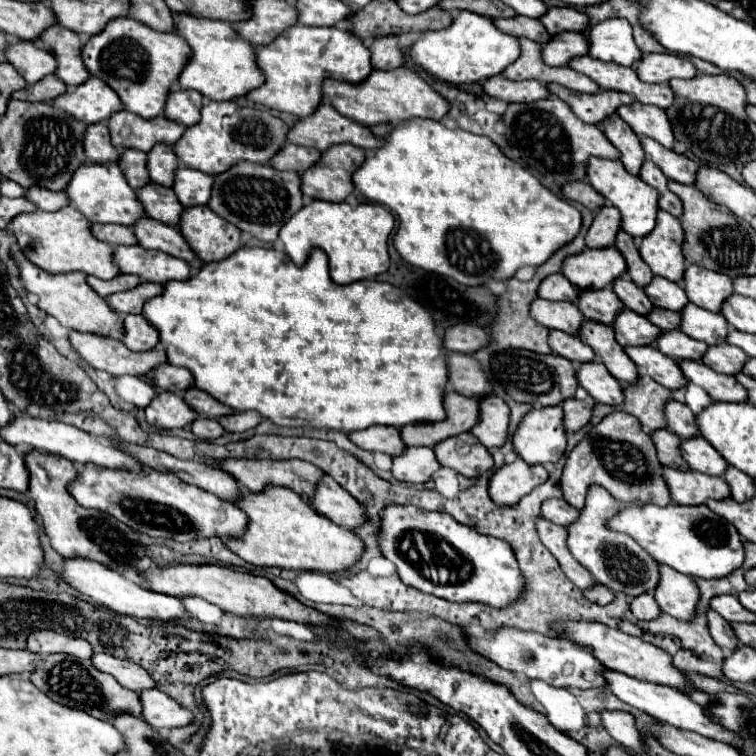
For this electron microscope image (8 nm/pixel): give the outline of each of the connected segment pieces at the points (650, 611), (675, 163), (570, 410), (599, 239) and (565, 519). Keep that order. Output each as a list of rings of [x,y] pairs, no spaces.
[[[639,595],[637,599],[633,599],[631,611],[639,621],[653,621],[661,615],[661,609],[653,595]]]
[[[641,139],[641,145],[645,147],[647,159],[651,159],[671,181],[683,183],[683,185],[695,185],[697,177],[697,163],[687,159],[685,155],[677,155],[675,151],[669,151],[661,147],[653,139]]]
[[[589,397],[585,401],[579,401],[579,399],[569,399],[565,401],[563,405],[563,411],[565,411],[565,429],[569,433],[575,433],[579,429],[583,429],[591,415],[593,415],[593,407],[595,407],[595,401]]]
[[[605,205],[595,215],[595,221],[593,221],[591,229],[587,231],[587,237],[585,237],[587,247],[589,249],[613,247],[619,229],[621,229],[621,213],[619,213],[619,209],[613,207],[613,205]]]
[[[549,499],[549,501],[545,501],[543,507],[541,507],[541,513],[551,523],[557,523],[557,525],[563,525],[563,527],[569,527],[579,517],[579,511],[575,507],[571,507],[563,499]]]

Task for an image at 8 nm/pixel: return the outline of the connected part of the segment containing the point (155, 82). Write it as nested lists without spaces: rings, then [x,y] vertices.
[[[117,19],[99,35],[93,35],[83,47],[83,61],[91,75],[103,79],[125,103],[125,109],[143,119],[155,119],[163,113],[173,81],[189,63],[193,51],[185,39],[173,33],[159,33],[137,19]]]

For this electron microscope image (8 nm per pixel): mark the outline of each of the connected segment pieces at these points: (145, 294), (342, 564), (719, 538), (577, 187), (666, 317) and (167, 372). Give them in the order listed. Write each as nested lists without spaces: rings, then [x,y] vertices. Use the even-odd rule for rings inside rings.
[[[141,283],[141,287],[135,287],[133,291],[123,291],[117,295],[111,295],[107,301],[113,305],[113,309],[119,315],[129,315],[129,313],[141,313],[145,301],[151,297],[157,297],[163,293],[163,285],[159,283]]]
[[[267,485],[259,493],[245,493],[237,499],[237,507],[249,521],[245,533],[225,539],[225,545],[251,565],[333,573],[355,565],[363,553],[363,543],[355,533],[317,515],[301,495],[287,487]]]
[[[671,503],[669,507],[625,507],[609,521],[613,531],[631,535],[655,561],[667,565],[693,579],[721,579],[739,569],[745,561],[741,535],[731,523],[715,515],[707,505],[685,507]]]
[[[581,181],[581,183],[567,183],[563,187],[563,195],[571,201],[577,201],[585,207],[589,207],[591,211],[599,211],[603,205],[605,205],[605,199],[601,193],[597,193],[587,181]]]
[[[655,307],[655,311],[651,311],[651,315],[647,315],[647,319],[661,327],[663,331],[671,331],[671,329],[679,329],[679,319],[681,315],[679,313],[673,313],[673,311],[661,311]]]
[[[163,363],[155,369],[155,385],[159,389],[171,391],[171,393],[183,393],[189,387],[193,387],[193,373],[183,367],[173,367],[169,363]]]

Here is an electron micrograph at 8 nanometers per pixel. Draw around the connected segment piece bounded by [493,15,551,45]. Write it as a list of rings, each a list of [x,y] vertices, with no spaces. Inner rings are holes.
[[[517,15],[513,19],[497,19],[493,23],[497,29],[501,29],[503,33],[513,35],[513,37],[527,37],[541,45],[551,41],[551,35],[547,33],[547,29],[543,27],[543,23],[539,19],[529,19],[529,17]]]

